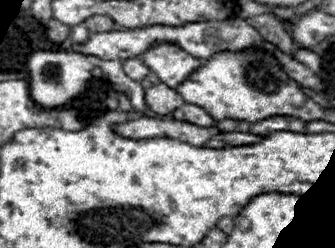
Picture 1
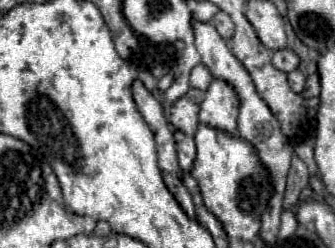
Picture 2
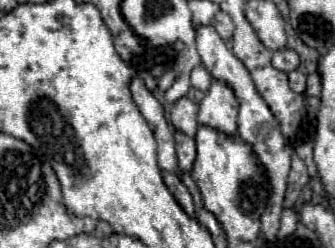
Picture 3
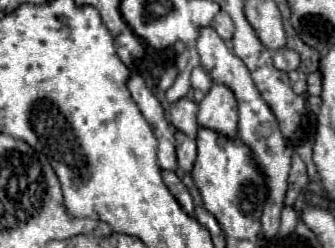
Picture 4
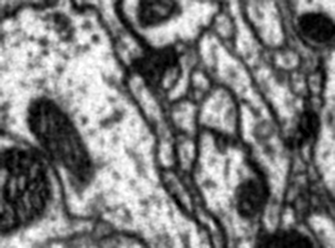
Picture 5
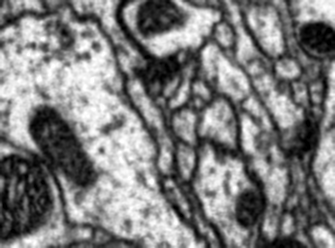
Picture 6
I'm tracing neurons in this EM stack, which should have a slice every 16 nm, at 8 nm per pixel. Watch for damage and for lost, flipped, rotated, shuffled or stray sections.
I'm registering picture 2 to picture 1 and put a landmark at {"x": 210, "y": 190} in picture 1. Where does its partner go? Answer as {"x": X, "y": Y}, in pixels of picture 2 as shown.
{"x": 125, "y": 198}

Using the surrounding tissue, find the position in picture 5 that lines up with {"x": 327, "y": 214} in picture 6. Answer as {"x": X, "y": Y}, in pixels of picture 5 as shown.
{"x": 328, "y": 204}

